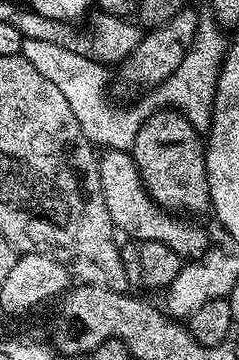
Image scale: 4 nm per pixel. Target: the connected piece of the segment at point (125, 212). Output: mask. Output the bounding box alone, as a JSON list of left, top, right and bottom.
[99,148,209,262]

